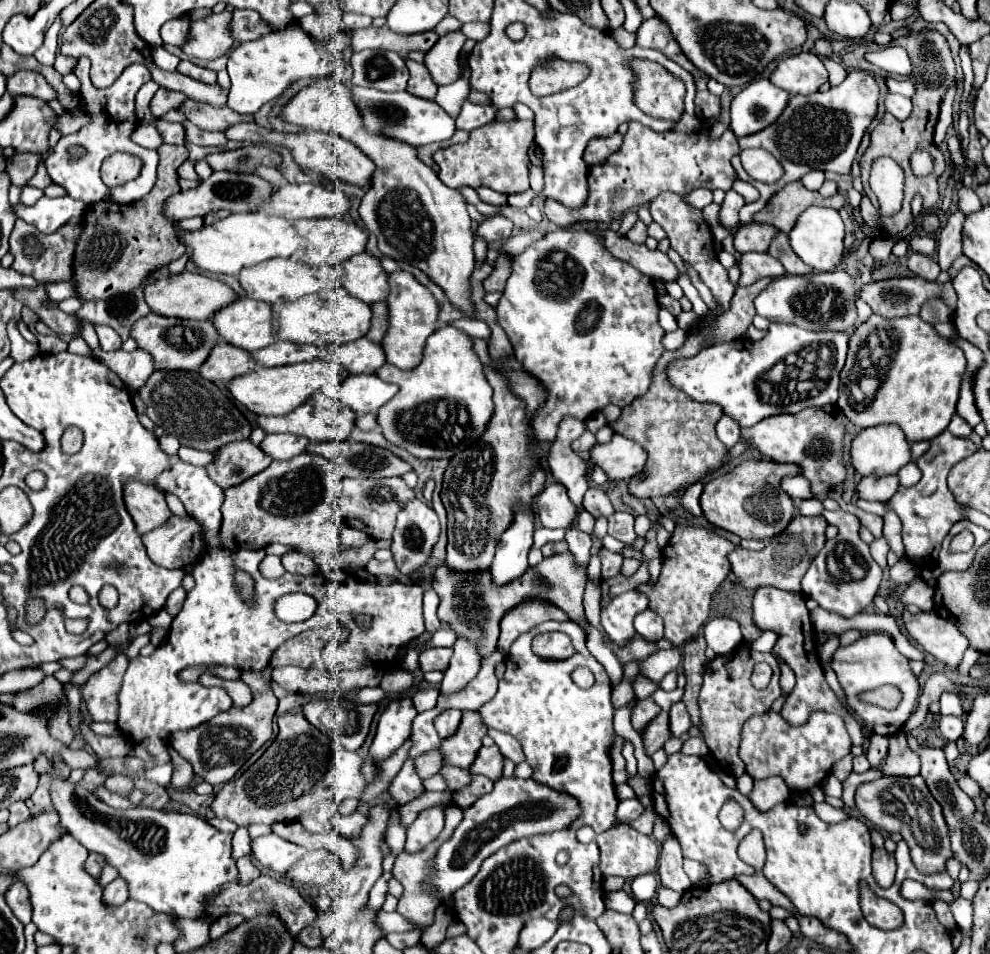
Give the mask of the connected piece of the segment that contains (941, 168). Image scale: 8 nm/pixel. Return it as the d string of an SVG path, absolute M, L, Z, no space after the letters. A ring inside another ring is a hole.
M921 33L921 35L909 35L909 37L901 37L901 39L893 39L893 45L903 47L909 53L909 59L913 63L913 71L917 75L917 95L913 97L913 113L907 121L897 121L895 117L885 115L881 119L879 125L875 125L873 133L871 133L871 145L867 149L867 153L861 159L861 179L863 179L863 187L865 191L869 191L871 197L871 189L869 189L869 169L873 165L873 161L877 157L891 157L895 159L903 171L905 171L905 199L903 199L903 207L895 217L885 219L885 229L887 233L893 237L897 233L901 233L909 219L911 219L911 199L913 195L921 195L923 197L923 207L925 210L931 209L939 200L939 187L937 180L939 176L945 171L945 157L937 145L933 143L933 127L937 123L937 115L939 115L939 103L943 99L943 95L947 93L949 85L955 83L955 63L949 51L949 45L945 41L943 35L939 33ZM915 149L925 149L931 153L935 169L927 175L927 177L915 177L911 171L911 155Z

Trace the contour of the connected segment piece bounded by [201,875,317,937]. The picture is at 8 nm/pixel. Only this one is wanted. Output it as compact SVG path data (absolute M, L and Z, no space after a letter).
M259 875L257 879L253 879L247 885L231 885L231 889L227 889L227 893L219 893L219 897L215 897L215 905L211 905L211 909L207 909L207 913L203 913L201 919L213 921L225 913L241 913L247 921L251 921L259 915L275 915L283 921L289 935L293 931L291 937L297 937L301 933L301 929L311 925L311 921L315 921L315 917L317 917L317 911L297 893L297 889L291 883L277 881L271 875Z

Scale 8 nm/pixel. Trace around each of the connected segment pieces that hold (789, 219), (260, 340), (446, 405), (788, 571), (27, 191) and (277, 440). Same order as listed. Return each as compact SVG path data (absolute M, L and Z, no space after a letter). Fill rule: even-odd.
M801 181L787 185L783 191L775 193L771 201L767 203L767 209L759 211L755 215L757 223L771 223L779 231L789 233L797 221L797 217L809 207L809 205L819 205L819 207L833 207L841 209L845 205L847 197L841 193L835 193L833 197L823 197L817 191L809 191L801 185Z
M249 297L233 301L213 317L213 325L217 325L221 337L227 343L249 351L263 349L275 341L271 321L271 305Z
M457 327L437 329L427 339L427 349L423 353L425 353L423 361L415 369L403 371L403 369L397 369L395 365L385 363L377 371L377 375L381 379L387 379L389 383L397 383L401 387L399 393L391 399L391 403L383 405L377 411L377 421L379 421L387 441L391 441L397 447L407 449L415 457L419 457L419 459L451 459L453 455L467 449L473 441L477 441L485 433L487 423L493 417L493 399L491 399L493 389L485 379L483 365L481 365L477 353L473 351L471 337L467 333L463 333L461 329L457 329ZM407 413L413 413L413 419L405 423L403 417Z
M795 515L789 527L783 533L775 535L765 549L747 551L743 547L735 547L729 553L731 569L739 577L741 585L747 589L757 589L759 585L773 585L785 591L801 591L803 571L807 571L807 565L811 565L813 557L825 545L825 529L827 529L827 521L821 515L819 517Z
M25 185L21 188L20 199L24 205L34 205L44 195L43 190Z
M269 433L263 443L261 449L271 455L273 459L281 461L281 459L291 459L299 453L305 451L307 447L307 437L301 435L291 435L291 433Z

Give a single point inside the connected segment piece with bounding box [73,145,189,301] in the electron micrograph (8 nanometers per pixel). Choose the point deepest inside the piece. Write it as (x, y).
(121, 244)

